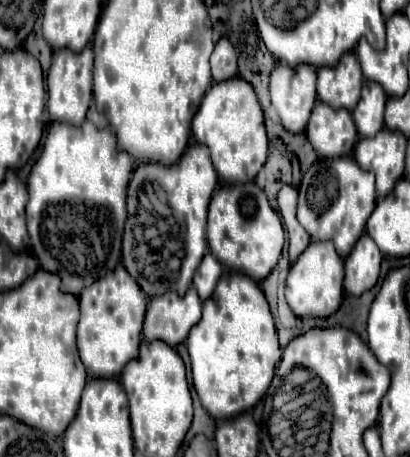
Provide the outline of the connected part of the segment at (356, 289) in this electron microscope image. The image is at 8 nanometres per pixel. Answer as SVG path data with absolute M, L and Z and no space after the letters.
M363 234L353 246L351 254L345 258L345 292L359 296L363 290L375 286L381 270L381 260L383 254L373 238L369 238L369 234Z

